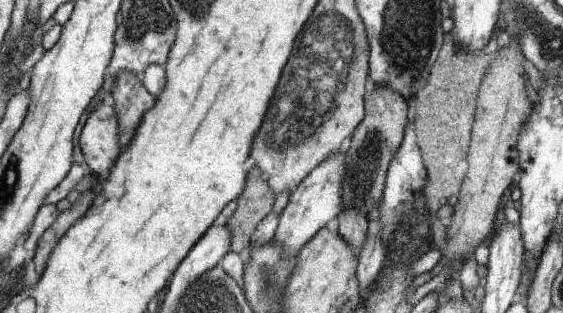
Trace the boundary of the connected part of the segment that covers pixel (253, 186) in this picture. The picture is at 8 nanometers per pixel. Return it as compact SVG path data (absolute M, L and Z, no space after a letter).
M254 166L248 172L246 181L244 192L237 198L237 208L235 212L229 219L225 220L232 237L230 252L237 252L239 255L243 255L248 247L250 247L251 238L254 236L257 226L268 217L268 215L271 215L274 201L276 201L276 195L272 192L266 177L264 177L258 167Z

